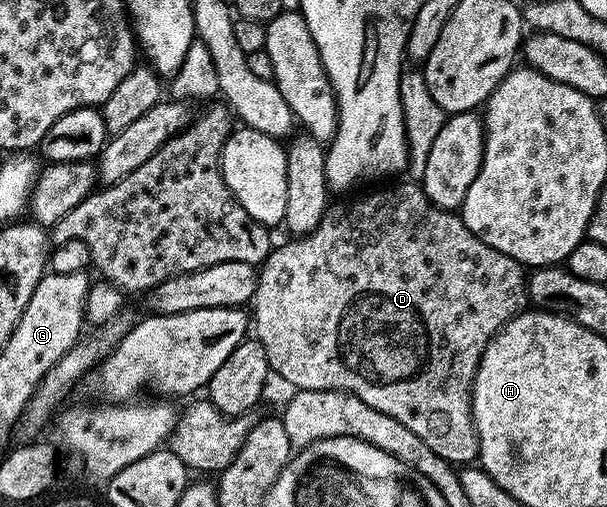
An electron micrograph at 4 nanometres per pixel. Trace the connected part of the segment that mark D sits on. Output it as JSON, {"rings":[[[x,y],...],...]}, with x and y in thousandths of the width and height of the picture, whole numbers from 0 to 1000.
{"rings":[[[669,359],[659,369],[618,377],[567,408],[540,406],[522,452],[498,467],[481,469],[481,479],[466,479],[461,487],[458,481],[427,535],[417,592],[417,661],[437,688],[448,734],[455,742],[460,738],[470,753],[481,755],[481,765],[496,771],[572,771],[577,779],[595,783],[601,799],[614,799],[614,807],[647,822],[647,830],[661,830],[674,854],[687,854],[687,862],[694,862],[694,870],[700,870],[720,901],[745,917],[776,917],[789,903],[789,864],[776,813],[776,761],[809,667],[870,604],[871,542],[860,519],[799,483],[799,475],[786,469],[750,416],[713,404],[689,359]]]}

